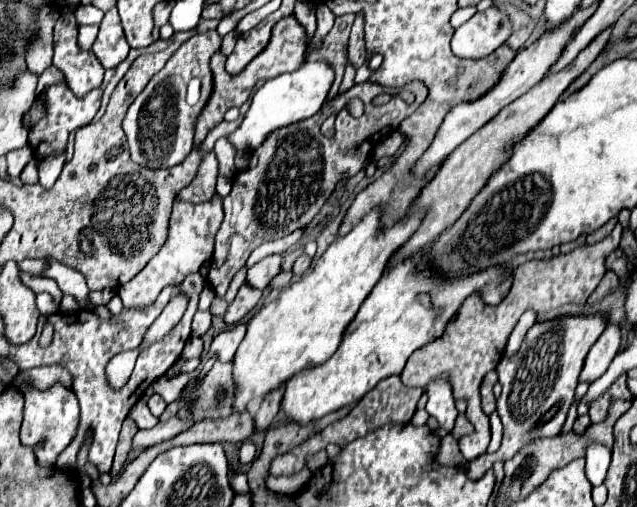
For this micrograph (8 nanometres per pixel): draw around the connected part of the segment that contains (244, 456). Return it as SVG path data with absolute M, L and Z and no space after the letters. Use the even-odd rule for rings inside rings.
M245 442L245 444L241 446L241 450L239 450L239 468L237 468L237 472L241 470L241 466L245 466L245 464L249 464L249 462L253 462L253 458L255 458L255 454L257 454L257 450L255 450L255 446L253 446L251 442Z

